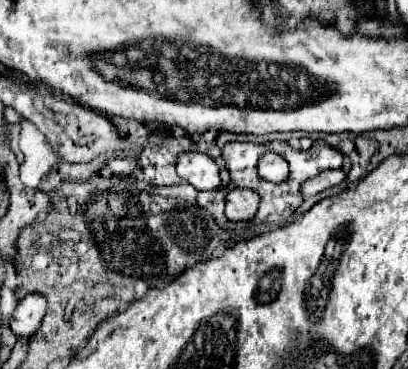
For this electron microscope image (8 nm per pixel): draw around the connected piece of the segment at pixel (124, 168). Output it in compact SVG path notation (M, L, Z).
M110 160L110 162L108 162L108 168L110 168L110 172L114 172L114 174L128 174L128 172L132 172L136 166L138 166L138 164L132 162L132 160Z

